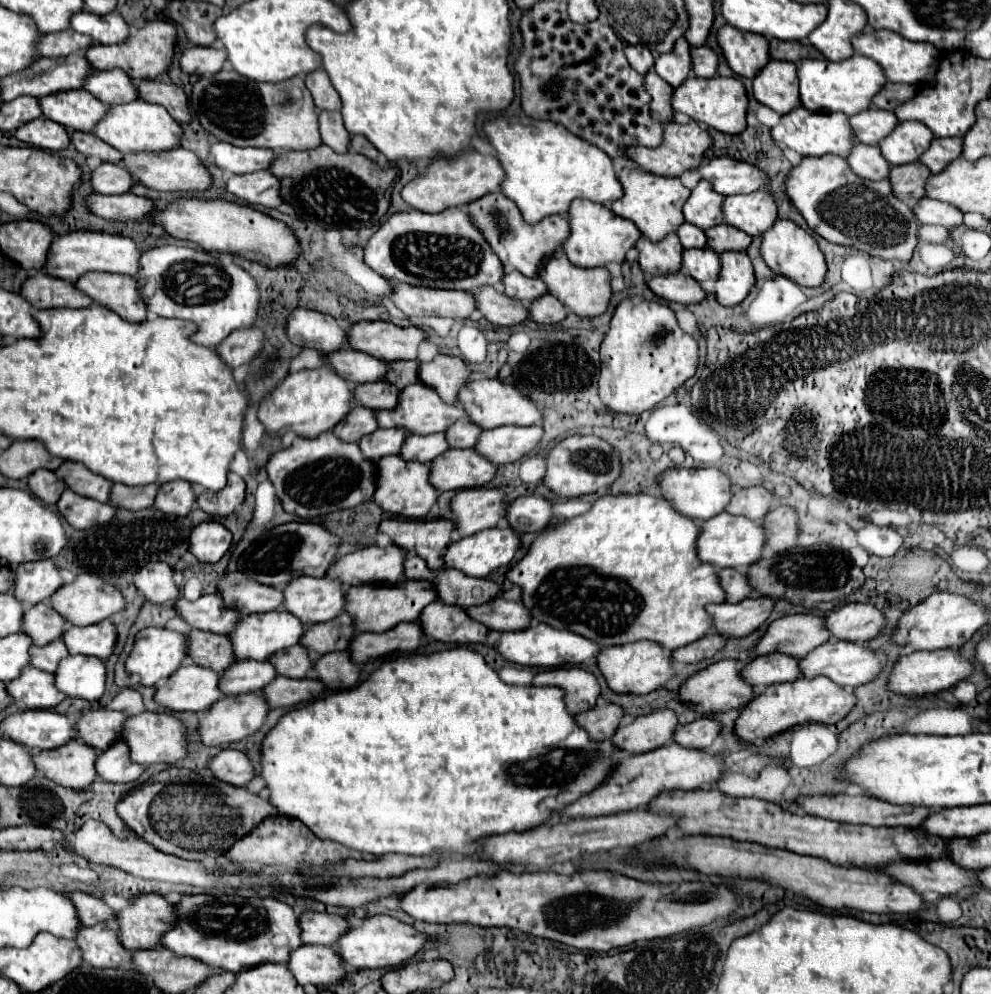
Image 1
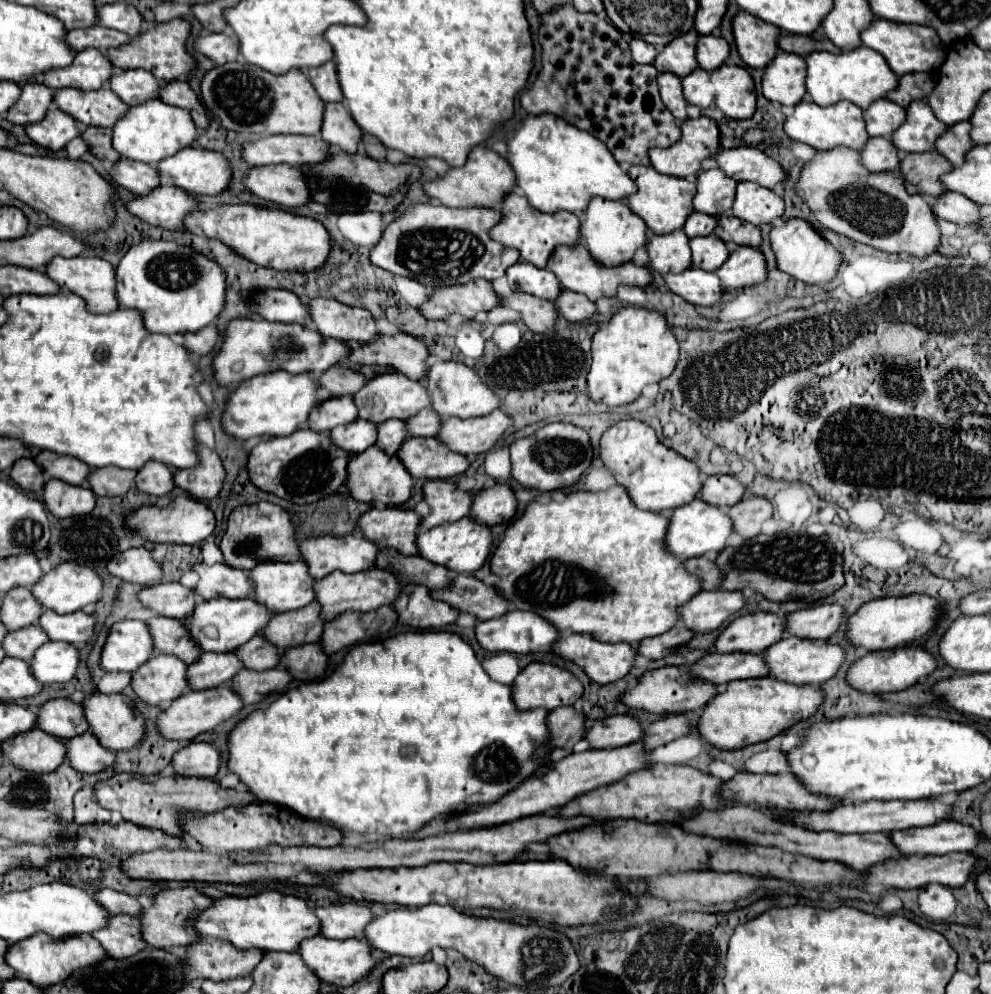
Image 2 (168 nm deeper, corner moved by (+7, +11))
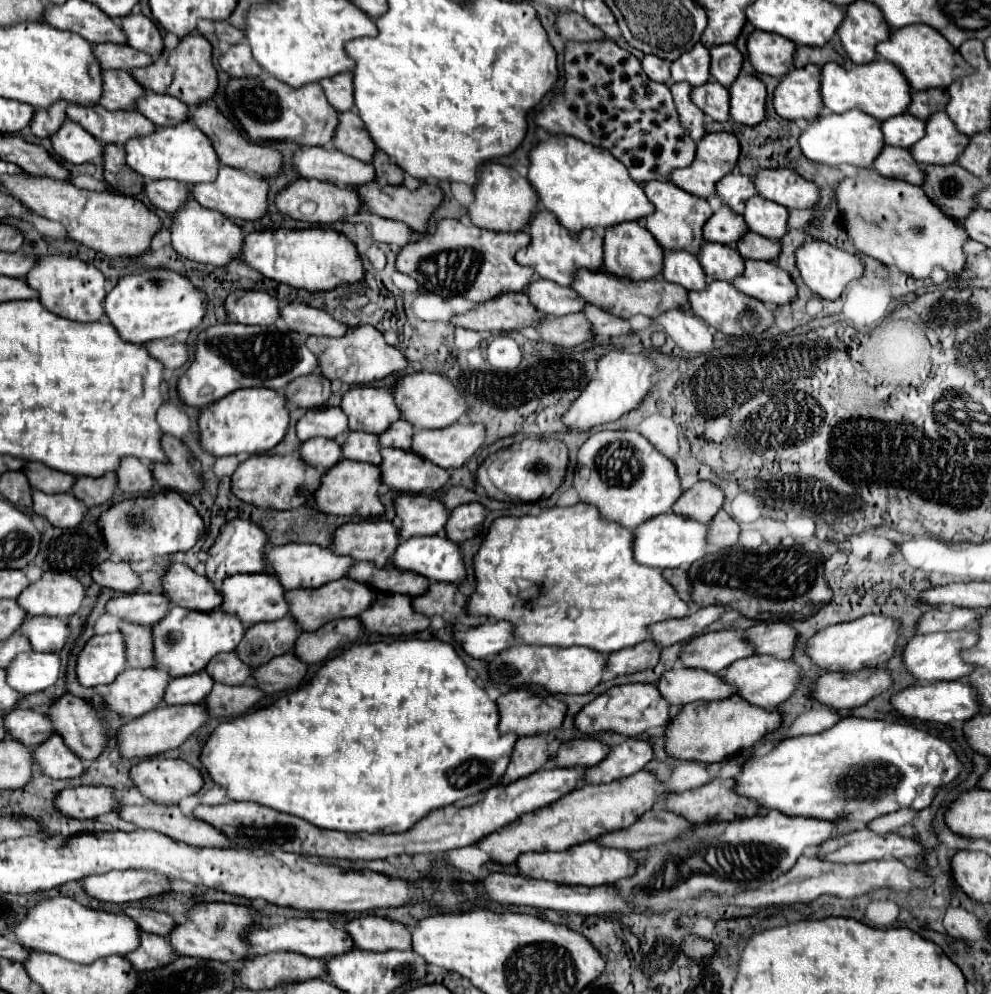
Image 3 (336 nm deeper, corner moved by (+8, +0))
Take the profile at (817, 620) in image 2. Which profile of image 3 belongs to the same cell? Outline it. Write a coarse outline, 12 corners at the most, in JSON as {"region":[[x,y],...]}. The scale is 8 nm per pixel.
{"region":[[757,623],[743,639],[757,655],[791,659],[797,631]]}

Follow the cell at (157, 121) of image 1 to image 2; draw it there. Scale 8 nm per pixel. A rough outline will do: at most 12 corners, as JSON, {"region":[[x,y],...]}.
{"region":[[158,98],[130,106],[112,126],[122,158],[158,164],[190,146],[186,110]]}

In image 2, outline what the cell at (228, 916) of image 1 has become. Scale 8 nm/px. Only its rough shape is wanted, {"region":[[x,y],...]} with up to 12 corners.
{"region":[[268,890],[212,900],[200,938],[296,952],[318,934],[302,898]]}

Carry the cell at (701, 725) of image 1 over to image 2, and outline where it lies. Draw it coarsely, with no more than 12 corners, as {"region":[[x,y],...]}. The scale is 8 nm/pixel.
{"region":[[670,714],[646,728],[650,748],[690,734],[684,714]]}

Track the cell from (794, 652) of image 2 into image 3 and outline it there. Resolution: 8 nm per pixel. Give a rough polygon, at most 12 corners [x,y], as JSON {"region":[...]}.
{"region":[[751,655],[719,673],[743,701],[769,709],[795,691],[793,661]]}

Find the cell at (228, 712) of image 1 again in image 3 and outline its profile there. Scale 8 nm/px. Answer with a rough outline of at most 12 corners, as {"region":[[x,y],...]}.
{"region":[[159,705],[117,731],[121,757],[179,747],[209,719],[203,705]]}

